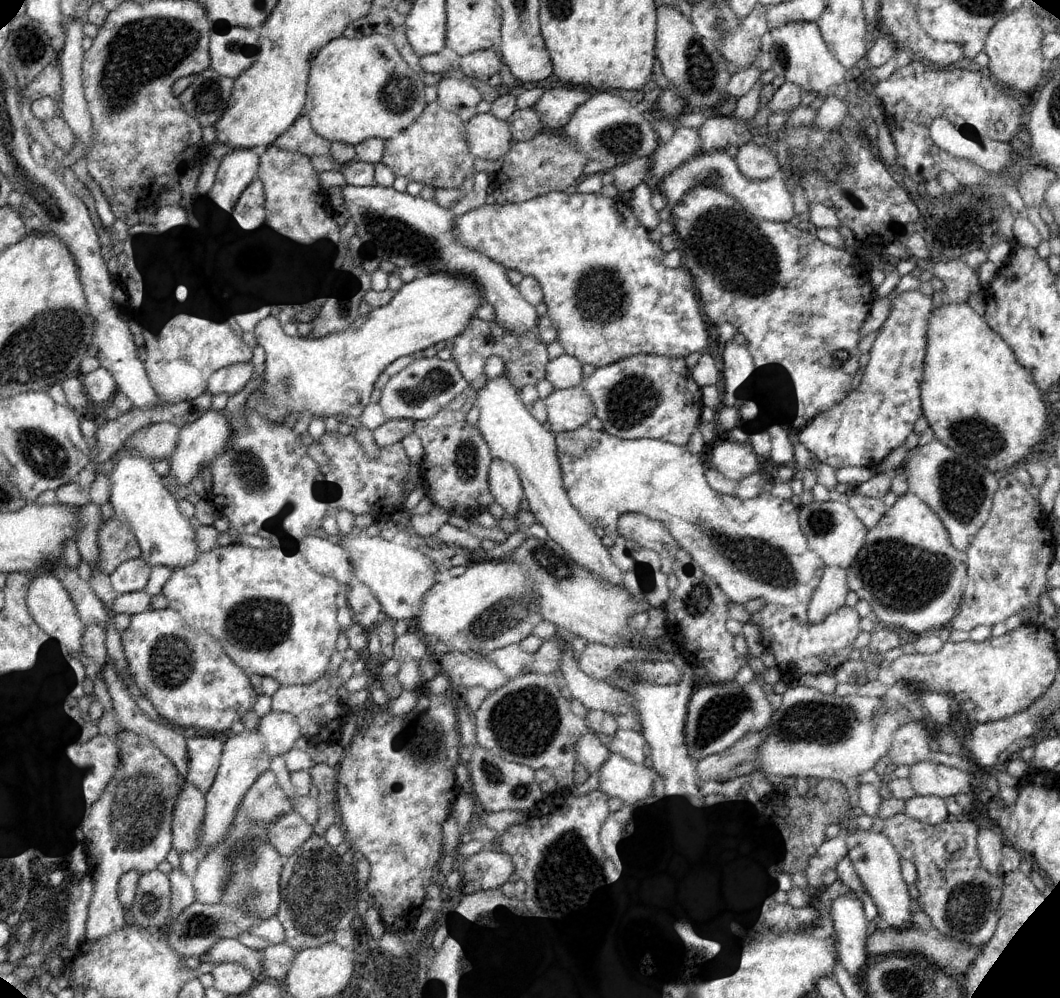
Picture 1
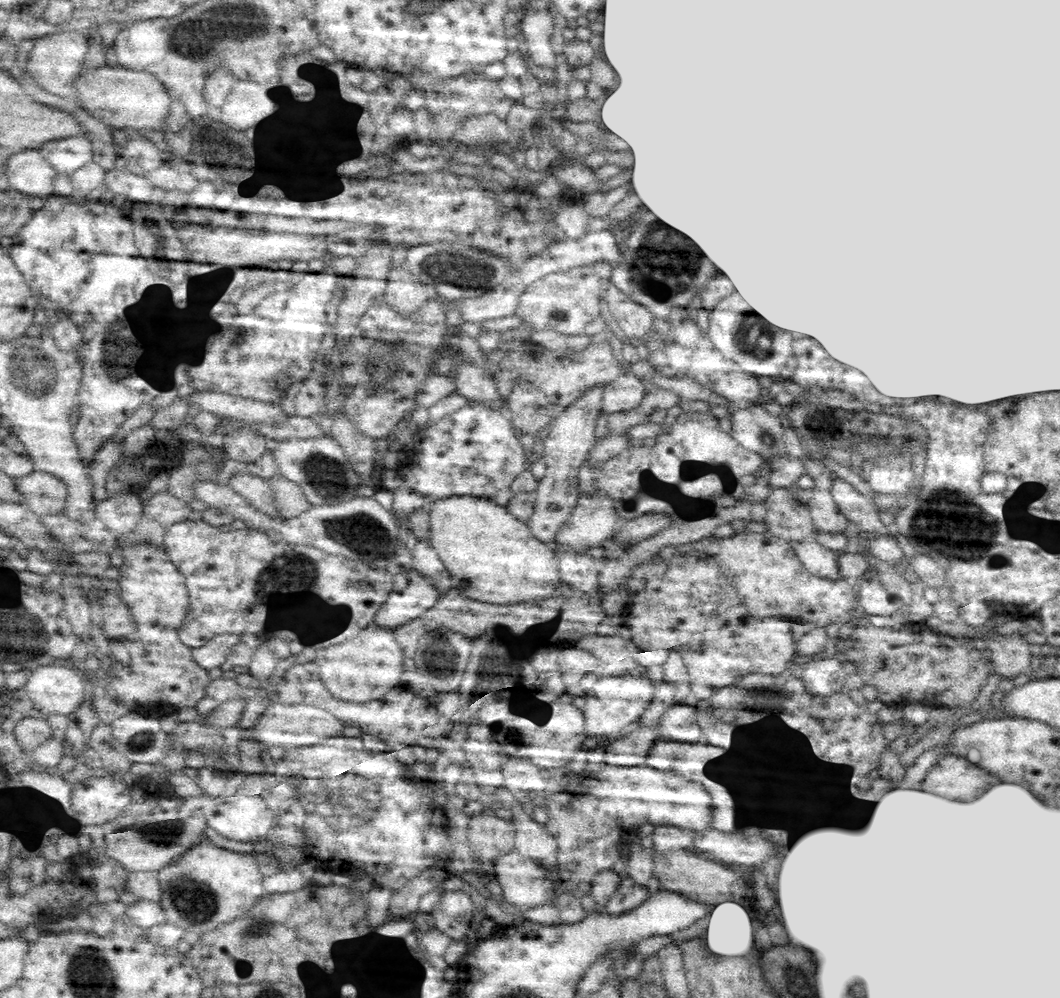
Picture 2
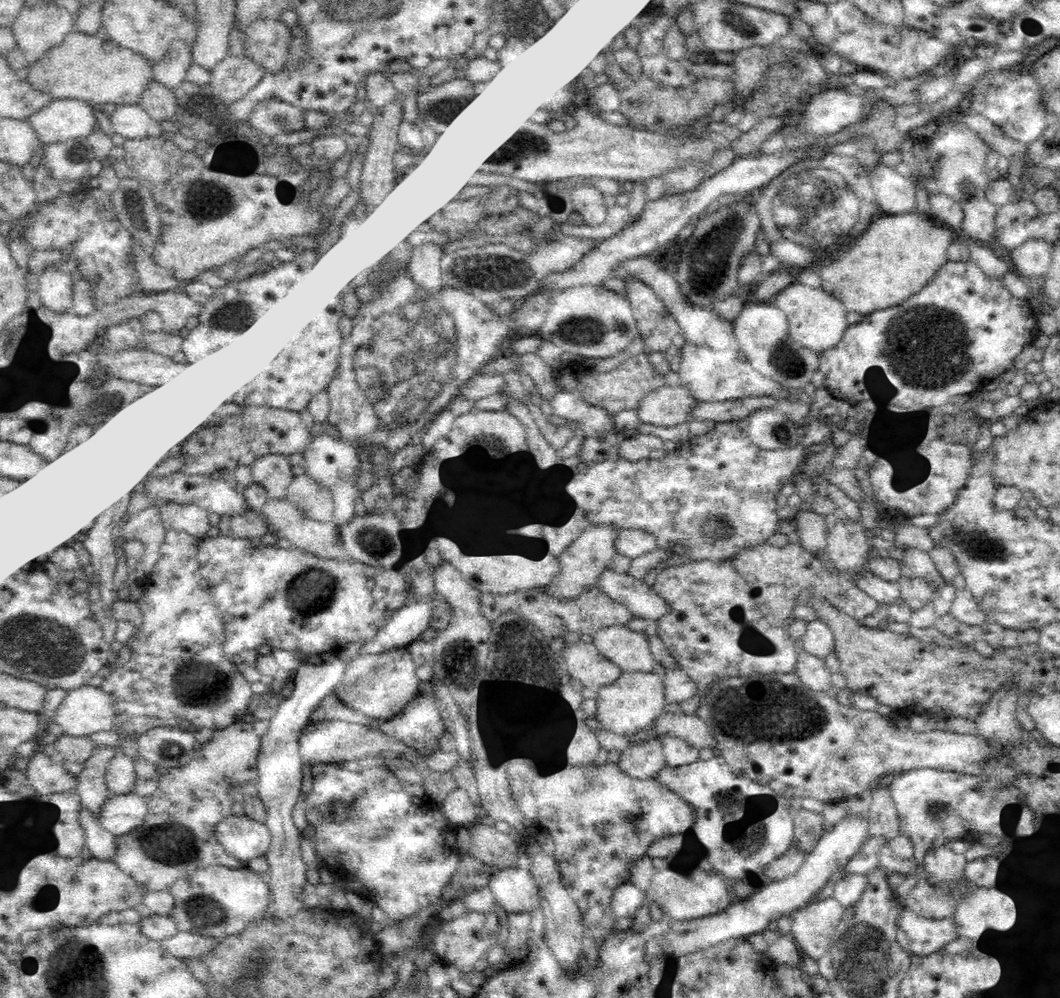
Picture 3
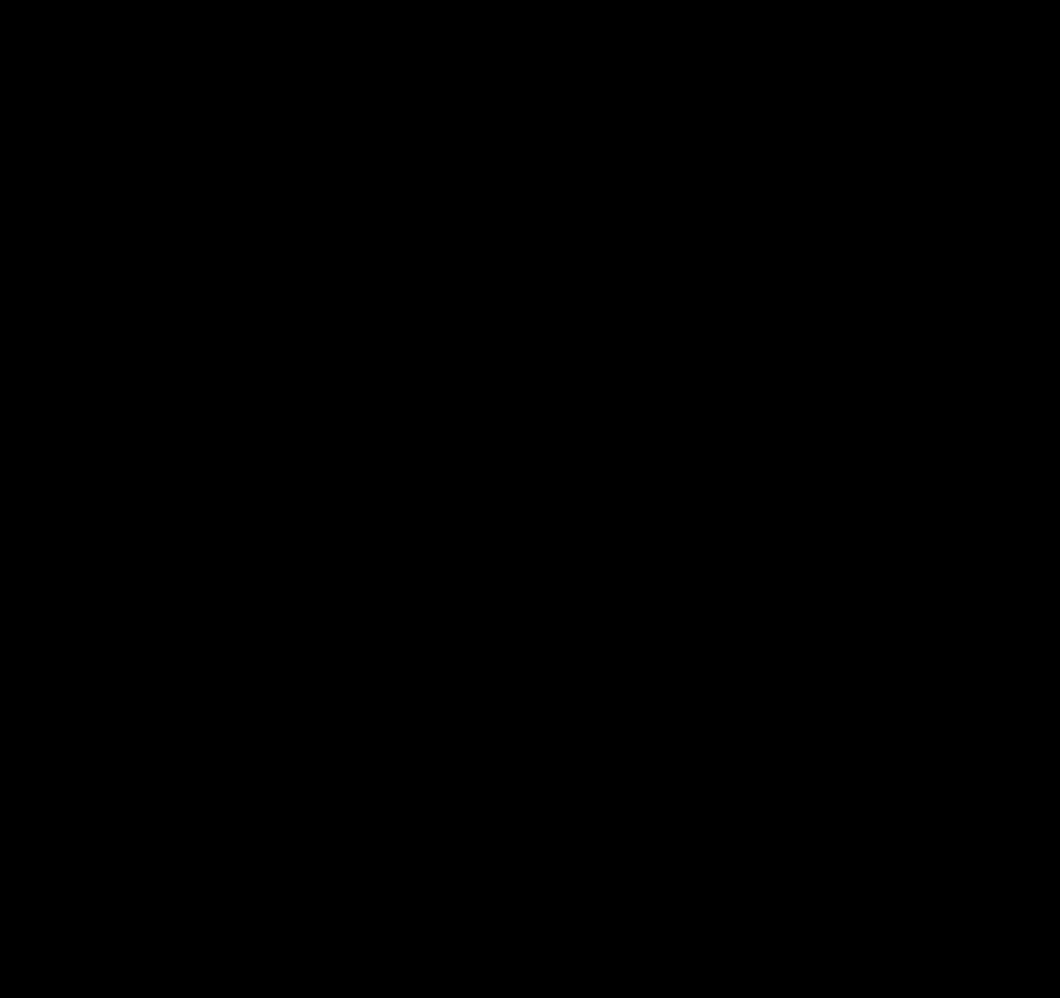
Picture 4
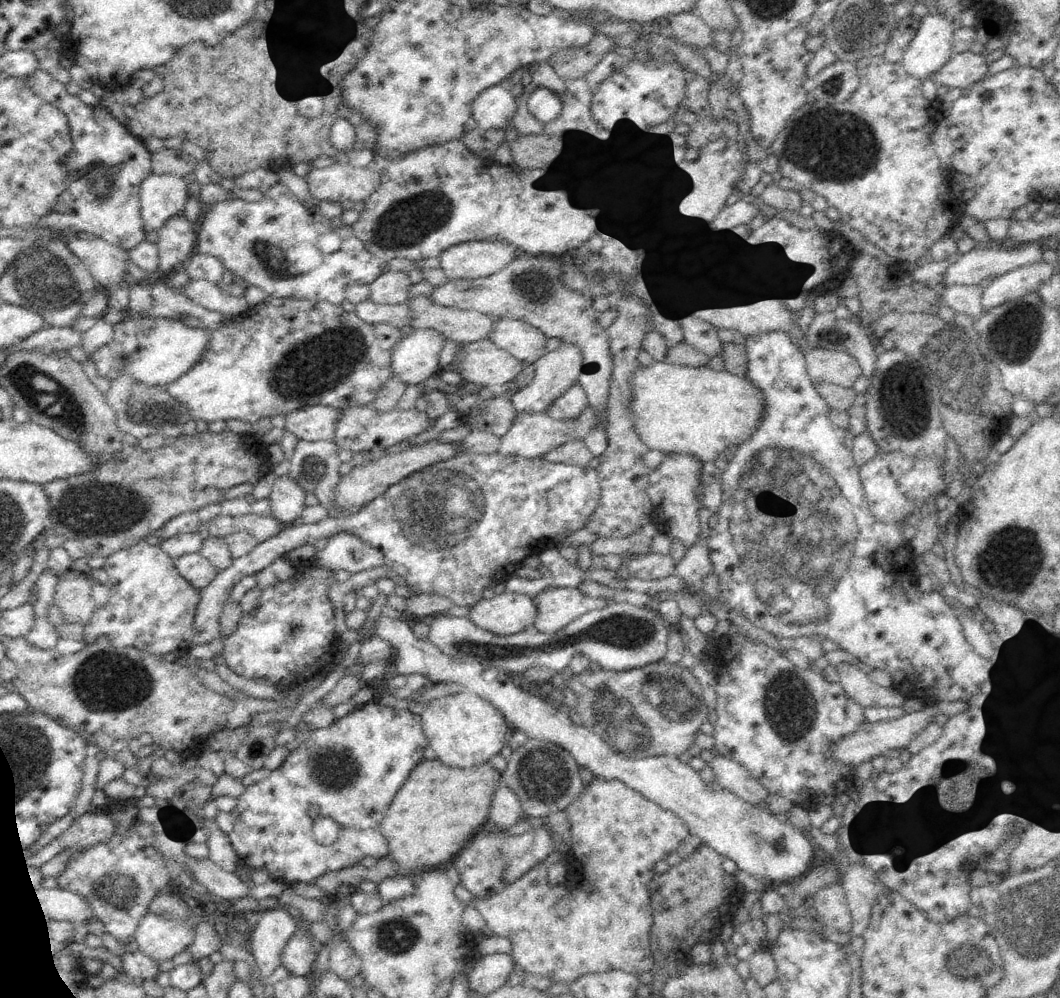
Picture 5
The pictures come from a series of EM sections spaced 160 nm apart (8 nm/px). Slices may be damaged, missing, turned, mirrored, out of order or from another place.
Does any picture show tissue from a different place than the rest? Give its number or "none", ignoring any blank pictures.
1

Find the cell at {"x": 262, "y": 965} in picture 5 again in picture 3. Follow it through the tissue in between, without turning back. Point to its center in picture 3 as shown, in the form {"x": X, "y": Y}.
{"x": 1033, "y": 258}

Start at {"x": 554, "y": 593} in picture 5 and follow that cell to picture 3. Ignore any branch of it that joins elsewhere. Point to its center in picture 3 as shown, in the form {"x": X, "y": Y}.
{"x": 619, "y": 390}

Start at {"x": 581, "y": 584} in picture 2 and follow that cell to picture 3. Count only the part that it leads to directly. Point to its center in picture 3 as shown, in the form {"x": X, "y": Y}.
{"x": 644, "y": 602}

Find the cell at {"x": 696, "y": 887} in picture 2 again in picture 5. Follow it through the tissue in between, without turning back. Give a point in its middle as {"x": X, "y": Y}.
{"x": 335, "y": 183}

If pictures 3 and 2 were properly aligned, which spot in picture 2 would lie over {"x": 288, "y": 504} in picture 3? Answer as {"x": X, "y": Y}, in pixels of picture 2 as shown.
{"x": 264, "y": 493}

